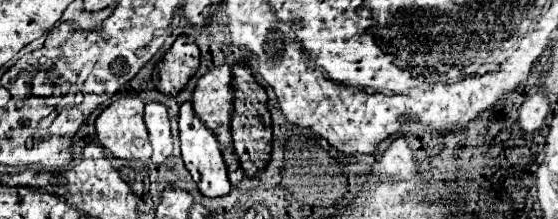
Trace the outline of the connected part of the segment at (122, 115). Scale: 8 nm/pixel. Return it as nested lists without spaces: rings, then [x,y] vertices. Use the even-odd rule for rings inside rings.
[[[127,95],[121,97],[119,101],[111,103],[95,121],[97,129],[97,139],[99,145],[107,147],[113,157],[119,159],[133,159],[147,163],[151,157],[151,143],[149,143],[149,133],[143,123],[143,101],[137,95]]]

